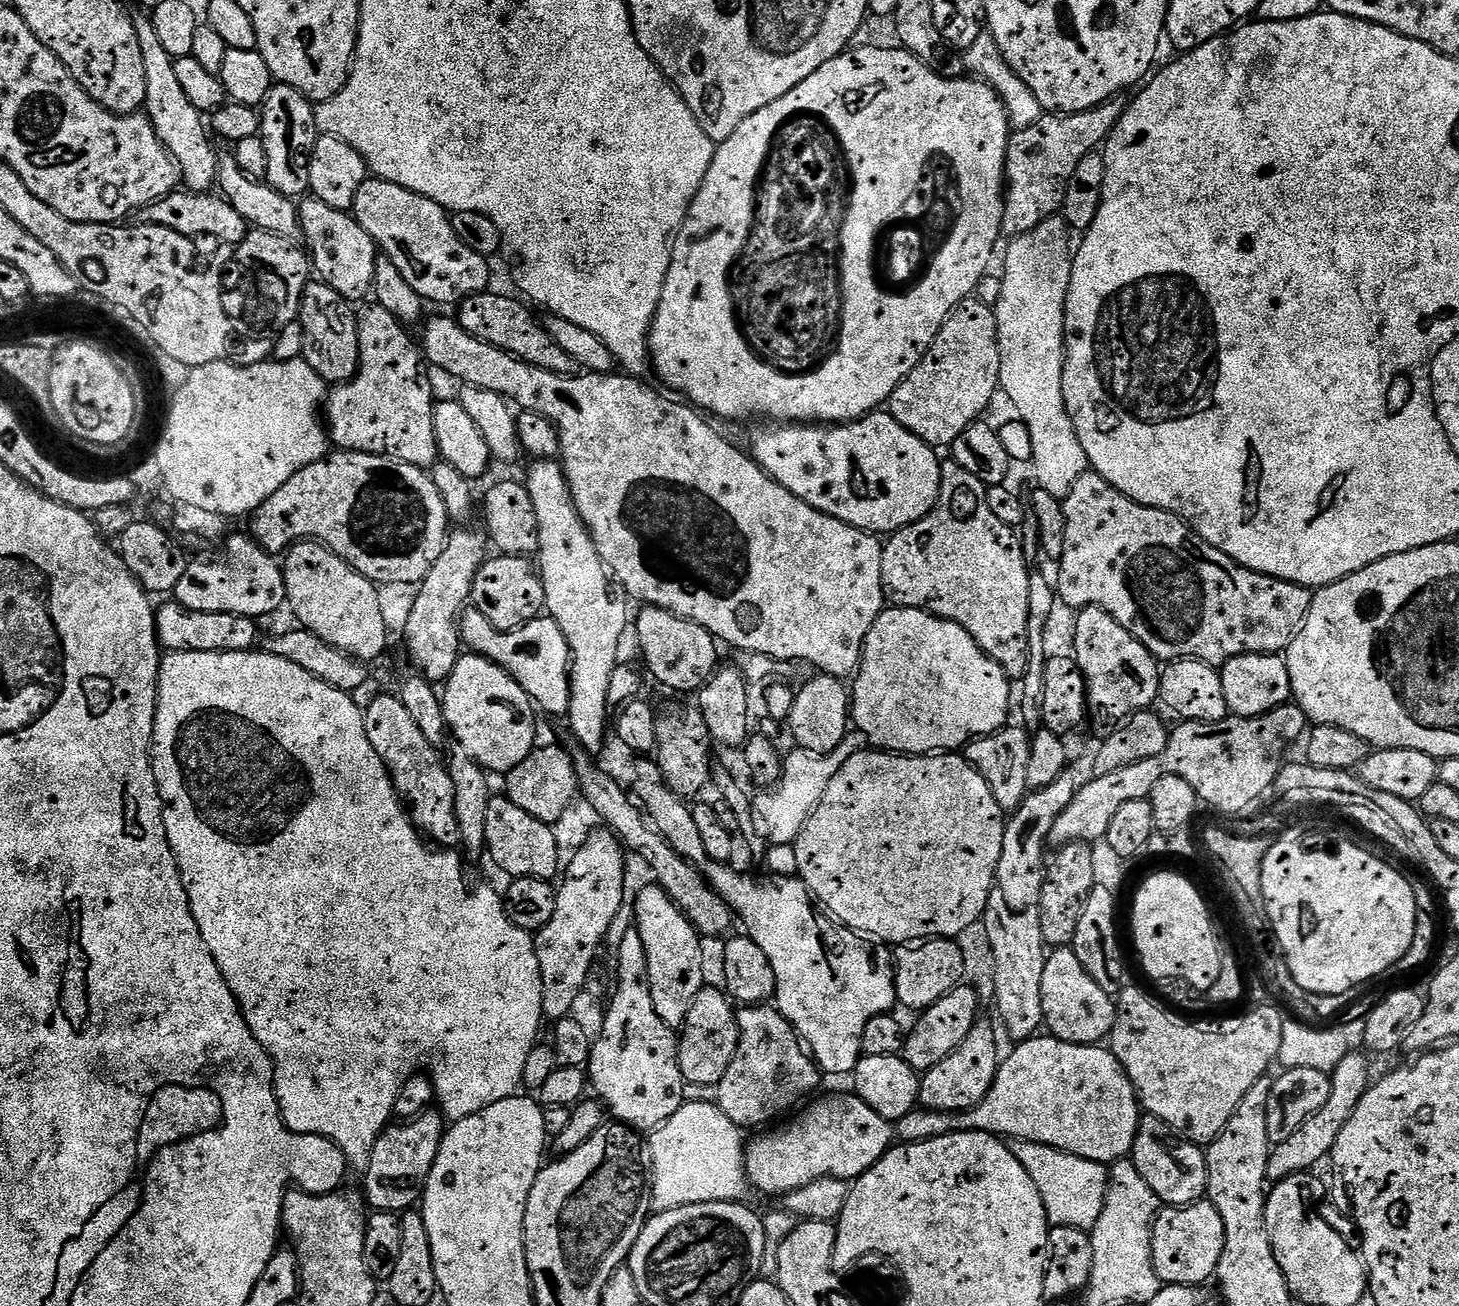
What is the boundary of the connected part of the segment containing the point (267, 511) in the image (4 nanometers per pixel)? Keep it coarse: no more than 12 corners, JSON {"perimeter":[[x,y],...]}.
{"perimeter":[[333,451],[251,513],[267,552],[322,544],[377,586],[448,545],[431,475]]}

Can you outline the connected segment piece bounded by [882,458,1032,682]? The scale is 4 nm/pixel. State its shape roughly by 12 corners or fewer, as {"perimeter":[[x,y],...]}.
{"perimeter":[[940,465],[883,541],[885,601],[1028,669],[1030,560],[989,485]]}

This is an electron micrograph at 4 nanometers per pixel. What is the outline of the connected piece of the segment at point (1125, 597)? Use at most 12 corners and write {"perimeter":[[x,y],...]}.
{"perimeter":[[1084,472],[1063,607],[1161,662],[1287,653],[1313,589]]}

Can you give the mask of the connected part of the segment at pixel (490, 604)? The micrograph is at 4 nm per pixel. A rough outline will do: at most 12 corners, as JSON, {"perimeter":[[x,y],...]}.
{"perimeter":[[485,559],[471,607],[503,632],[545,611],[537,565]]}

